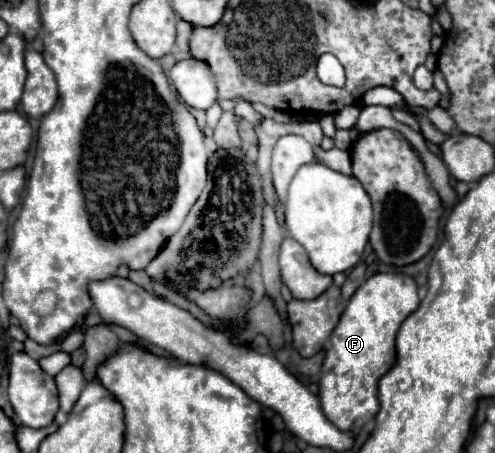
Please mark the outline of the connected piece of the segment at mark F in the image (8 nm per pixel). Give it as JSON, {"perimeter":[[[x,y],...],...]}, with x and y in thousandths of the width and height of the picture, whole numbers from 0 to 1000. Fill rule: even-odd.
{"perimeter":[[[760,603],[707,656],[679,726],[671,731],[671,770],[651,801],[642,865],[655,916],[687,951],[719,956],[731,947],[727,938],[764,912],[764,837],[792,810],[800,735],[844,673],[844,629],[816,603]]]}

